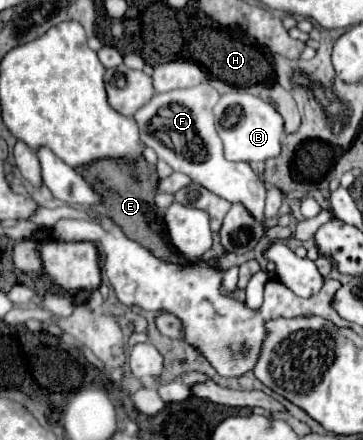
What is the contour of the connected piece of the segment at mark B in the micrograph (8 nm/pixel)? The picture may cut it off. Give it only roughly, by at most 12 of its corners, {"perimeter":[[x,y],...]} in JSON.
{"perimeter":[[243,89],[221,95],[215,127],[229,161],[281,153],[283,117]]}

